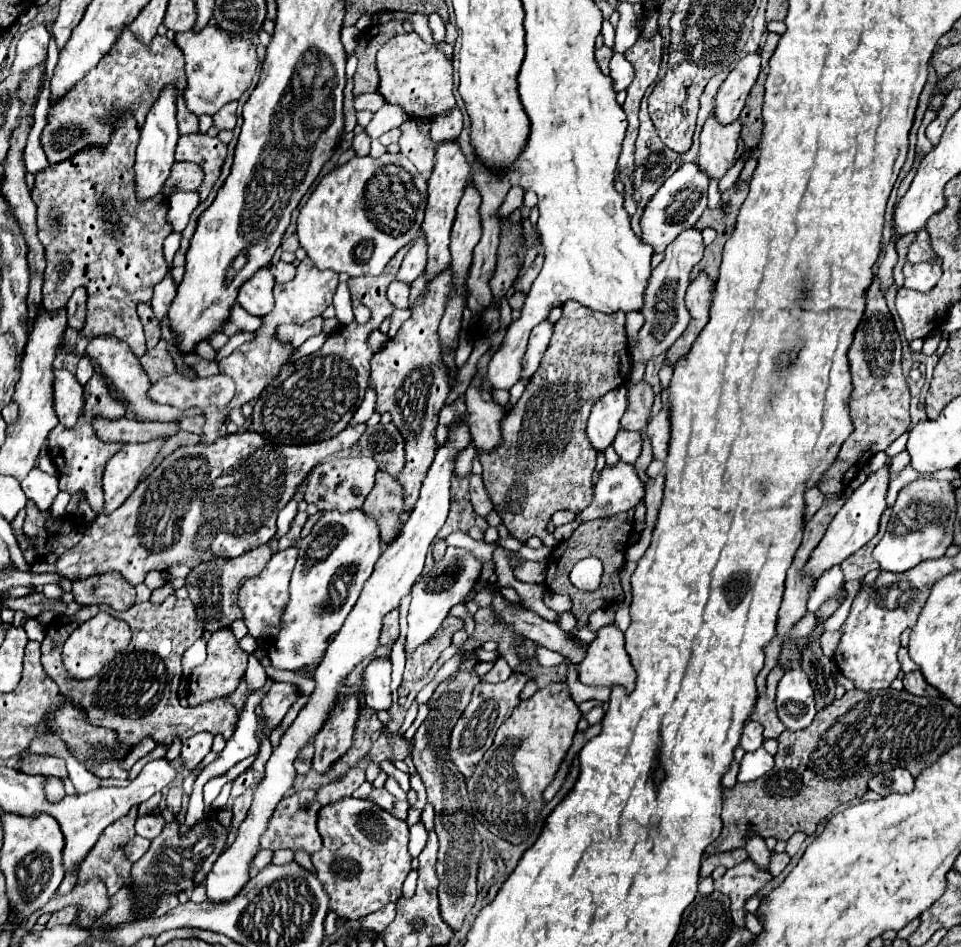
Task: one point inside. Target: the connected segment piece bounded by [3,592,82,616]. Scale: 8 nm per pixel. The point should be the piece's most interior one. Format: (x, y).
(34, 604)

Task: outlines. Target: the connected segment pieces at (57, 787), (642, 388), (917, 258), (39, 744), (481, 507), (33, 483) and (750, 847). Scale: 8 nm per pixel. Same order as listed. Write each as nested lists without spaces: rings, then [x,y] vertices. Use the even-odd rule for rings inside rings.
[[[51,778],[45,786],[45,796],[49,802],[61,802],[65,798],[65,786],[59,778]]]
[[[647,382],[629,386],[629,404],[627,404],[627,412],[621,418],[621,428],[641,432],[649,422],[653,396],[655,394]]]
[[[919,230],[919,234],[917,234],[917,238],[909,244],[909,248],[907,248],[907,262],[921,262],[921,258],[933,258],[935,254],[933,254],[933,250],[931,250],[931,246],[929,246],[929,234],[925,232],[925,230]]]
[[[41,736],[41,738],[35,738],[29,746],[31,752],[37,752],[37,754],[51,754],[51,756],[59,756],[59,758],[65,758],[69,756],[65,744],[55,738],[55,736]]]
[[[471,476],[471,504],[473,504],[475,512],[483,518],[487,518],[487,514],[493,510],[493,502],[483,488],[481,476]]]
[[[33,468],[21,482],[21,488],[25,496],[37,504],[37,508],[49,510],[53,498],[59,492],[59,478],[43,472],[41,468]]]
[[[749,830],[747,832],[747,842],[745,842],[745,852],[749,854],[749,858],[763,870],[767,870],[769,866],[769,856],[771,856],[771,850],[767,848],[765,840],[759,838],[759,834],[755,834],[755,830]]]

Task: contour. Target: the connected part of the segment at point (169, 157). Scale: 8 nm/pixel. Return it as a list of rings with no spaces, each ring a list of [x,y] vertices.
[[[165,86],[163,94],[159,94],[159,98],[155,100],[155,104],[151,106],[143,130],[141,130],[141,140],[137,146],[137,162],[135,162],[135,182],[137,182],[137,198],[139,200],[147,200],[151,196],[155,196],[161,188],[163,182],[167,180],[171,166],[175,162],[173,154],[175,154],[175,146],[179,140],[179,130],[177,130],[177,106],[175,106],[175,94],[179,90],[175,90],[175,86]]]

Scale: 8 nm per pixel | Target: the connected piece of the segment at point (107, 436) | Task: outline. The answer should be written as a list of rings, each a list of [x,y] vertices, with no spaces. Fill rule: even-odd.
[[[133,418],[95,420],[95,432],[105,442],[149,442],[155,438],[169,438],[177,434],[179,422],[139,422]]]

